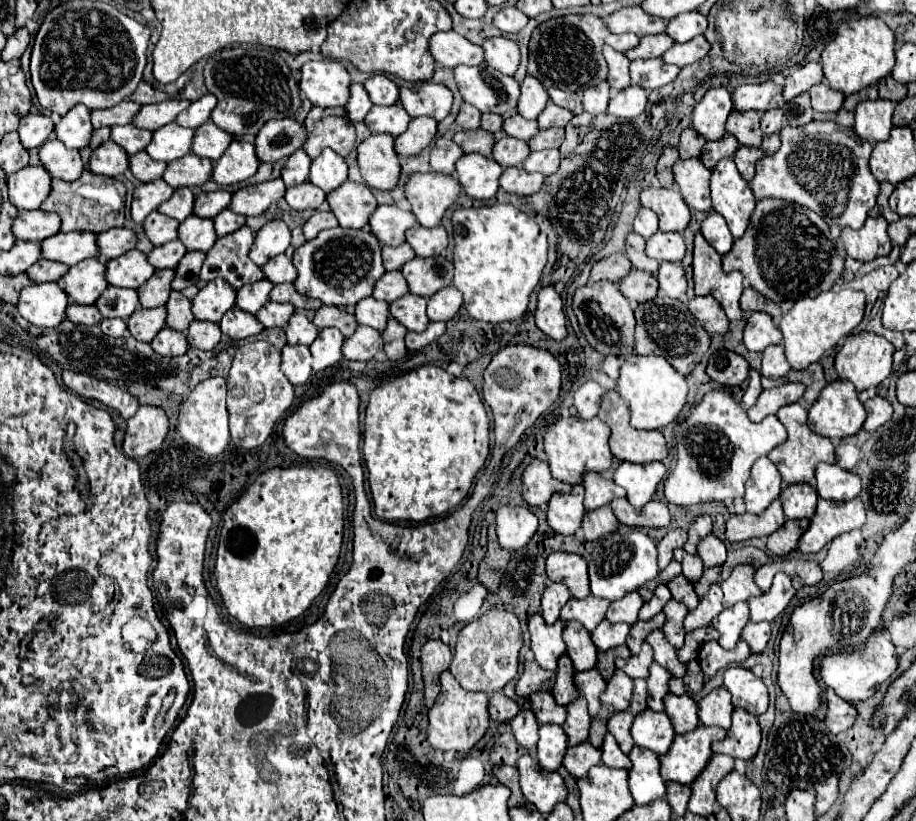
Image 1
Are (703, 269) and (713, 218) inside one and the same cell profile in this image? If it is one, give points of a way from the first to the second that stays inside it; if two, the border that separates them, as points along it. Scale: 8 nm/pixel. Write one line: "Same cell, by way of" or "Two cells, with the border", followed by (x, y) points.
Two cells, with the border (700, 232), (704, 236), (704, 239), (706, 239), (706, 241), (708, 241), (708, 243), (722, 256)

